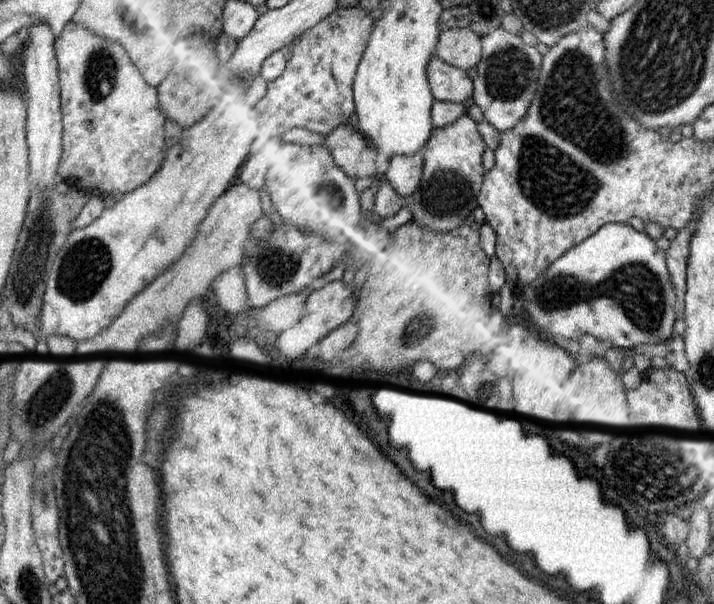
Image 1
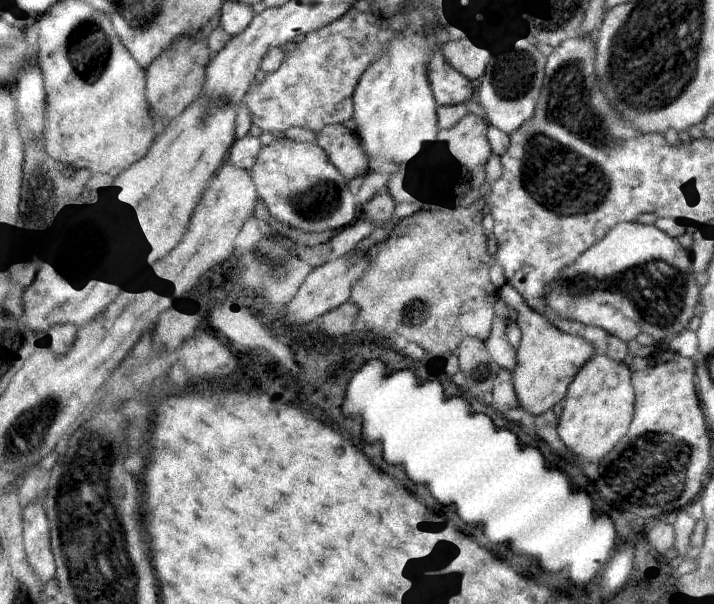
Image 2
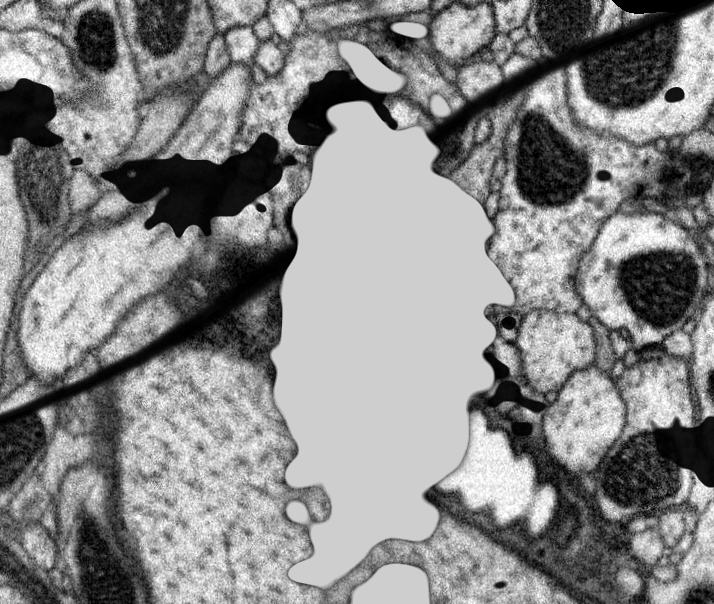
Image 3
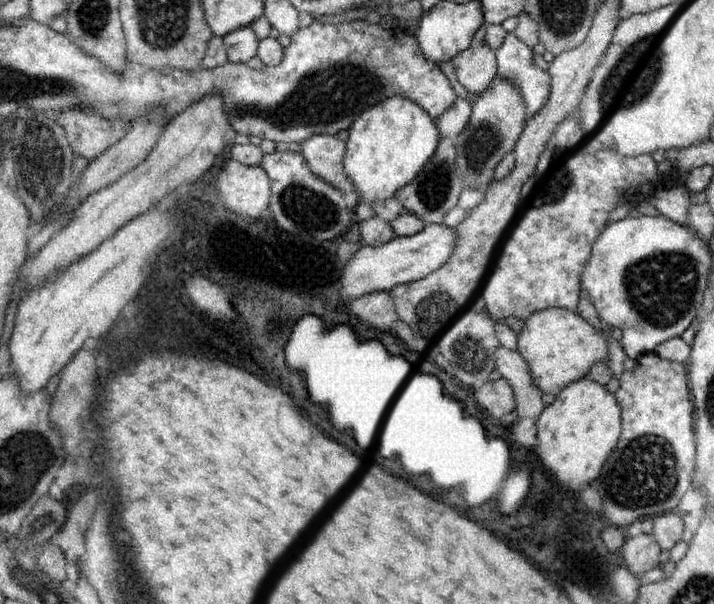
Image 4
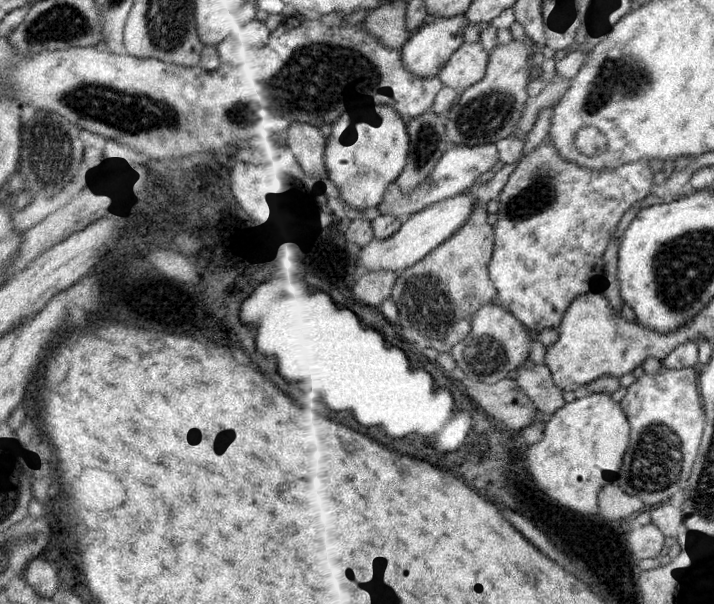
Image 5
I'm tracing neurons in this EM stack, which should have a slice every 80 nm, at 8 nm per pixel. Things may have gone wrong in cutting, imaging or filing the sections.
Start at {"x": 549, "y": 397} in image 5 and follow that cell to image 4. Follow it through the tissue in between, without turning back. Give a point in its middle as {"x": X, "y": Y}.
{"x": 529, "y": 405}

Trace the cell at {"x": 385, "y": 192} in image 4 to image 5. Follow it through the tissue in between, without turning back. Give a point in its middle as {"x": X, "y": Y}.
{"x": 369, "y": 150}

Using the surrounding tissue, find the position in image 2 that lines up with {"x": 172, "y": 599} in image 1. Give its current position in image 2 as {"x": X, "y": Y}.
{"x": 164, "y": 598}

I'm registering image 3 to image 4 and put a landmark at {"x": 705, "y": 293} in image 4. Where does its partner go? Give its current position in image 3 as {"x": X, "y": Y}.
{"x": 707, "y": 289}

